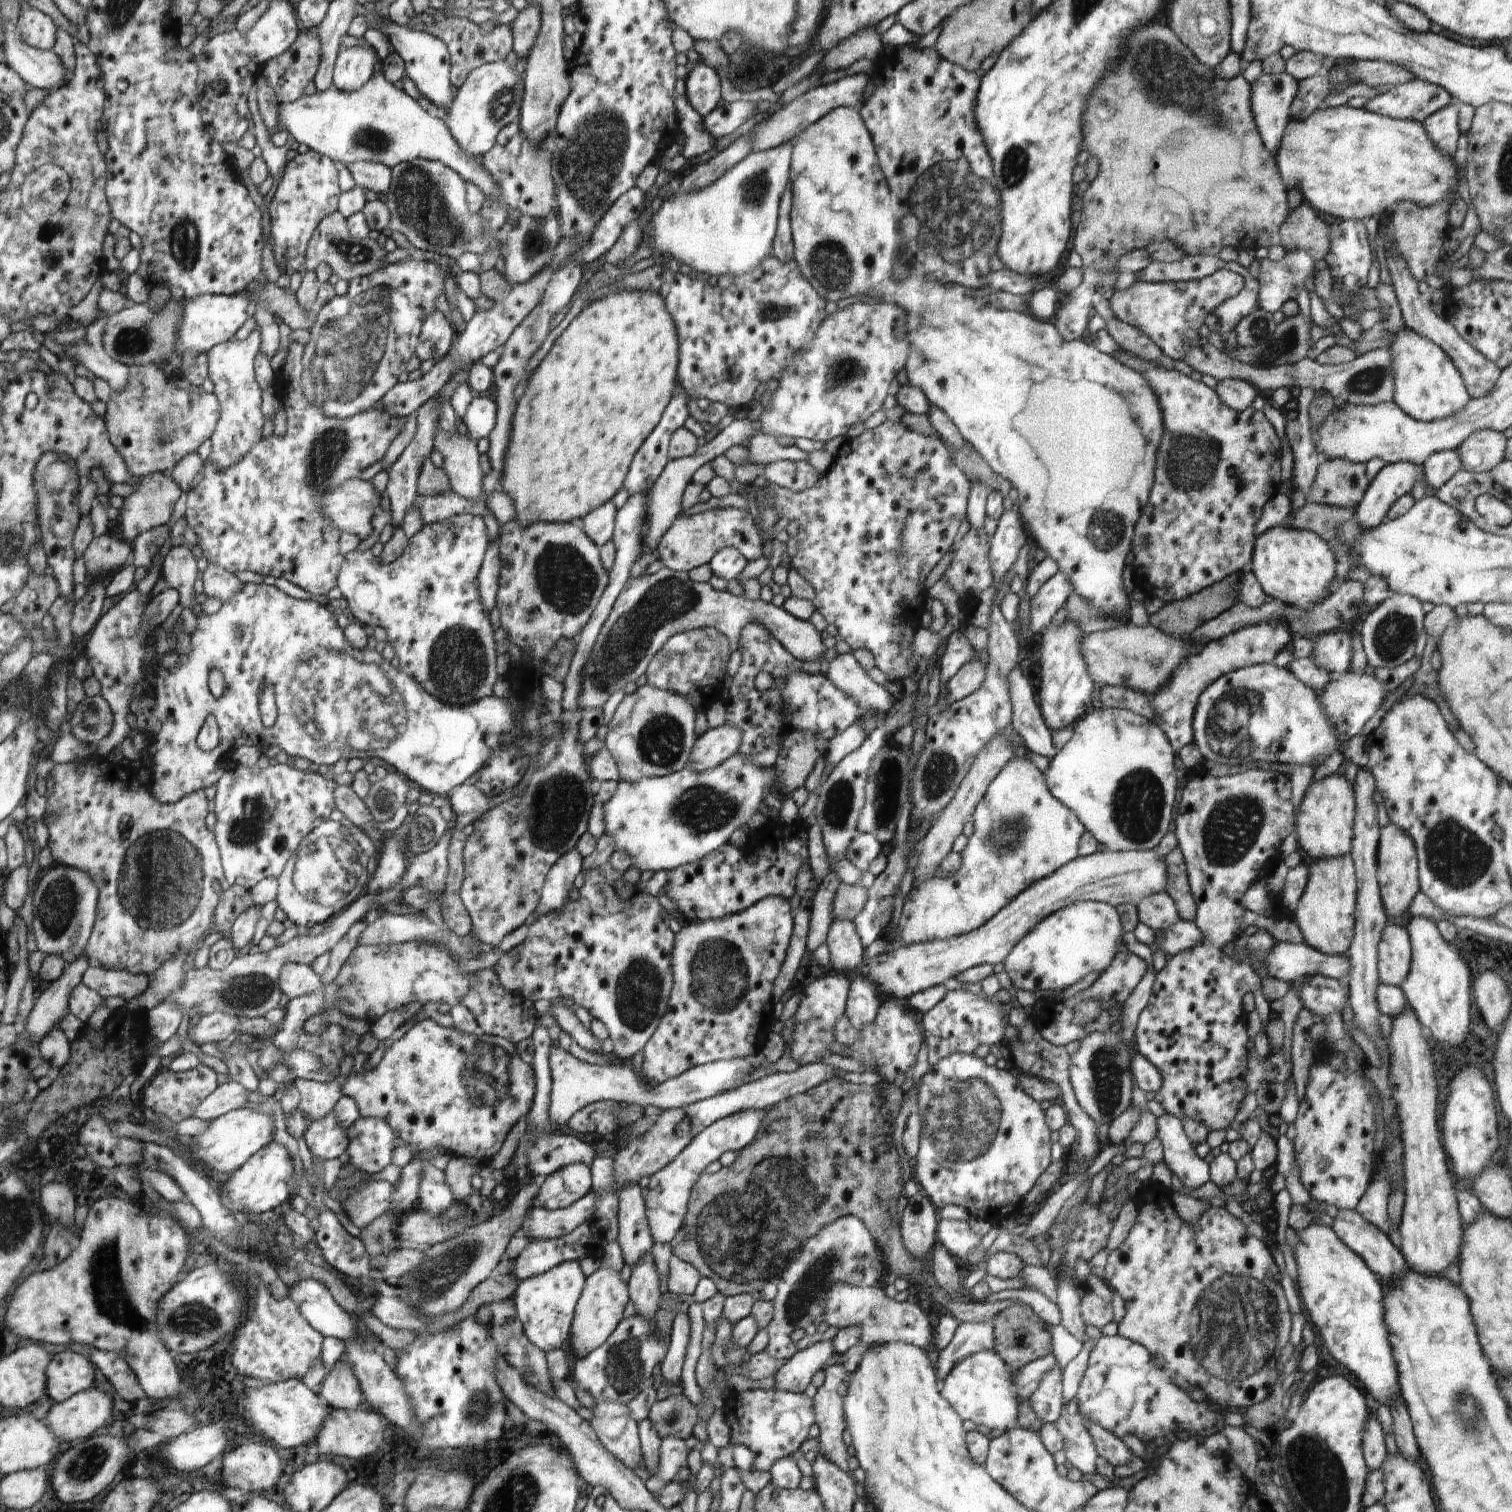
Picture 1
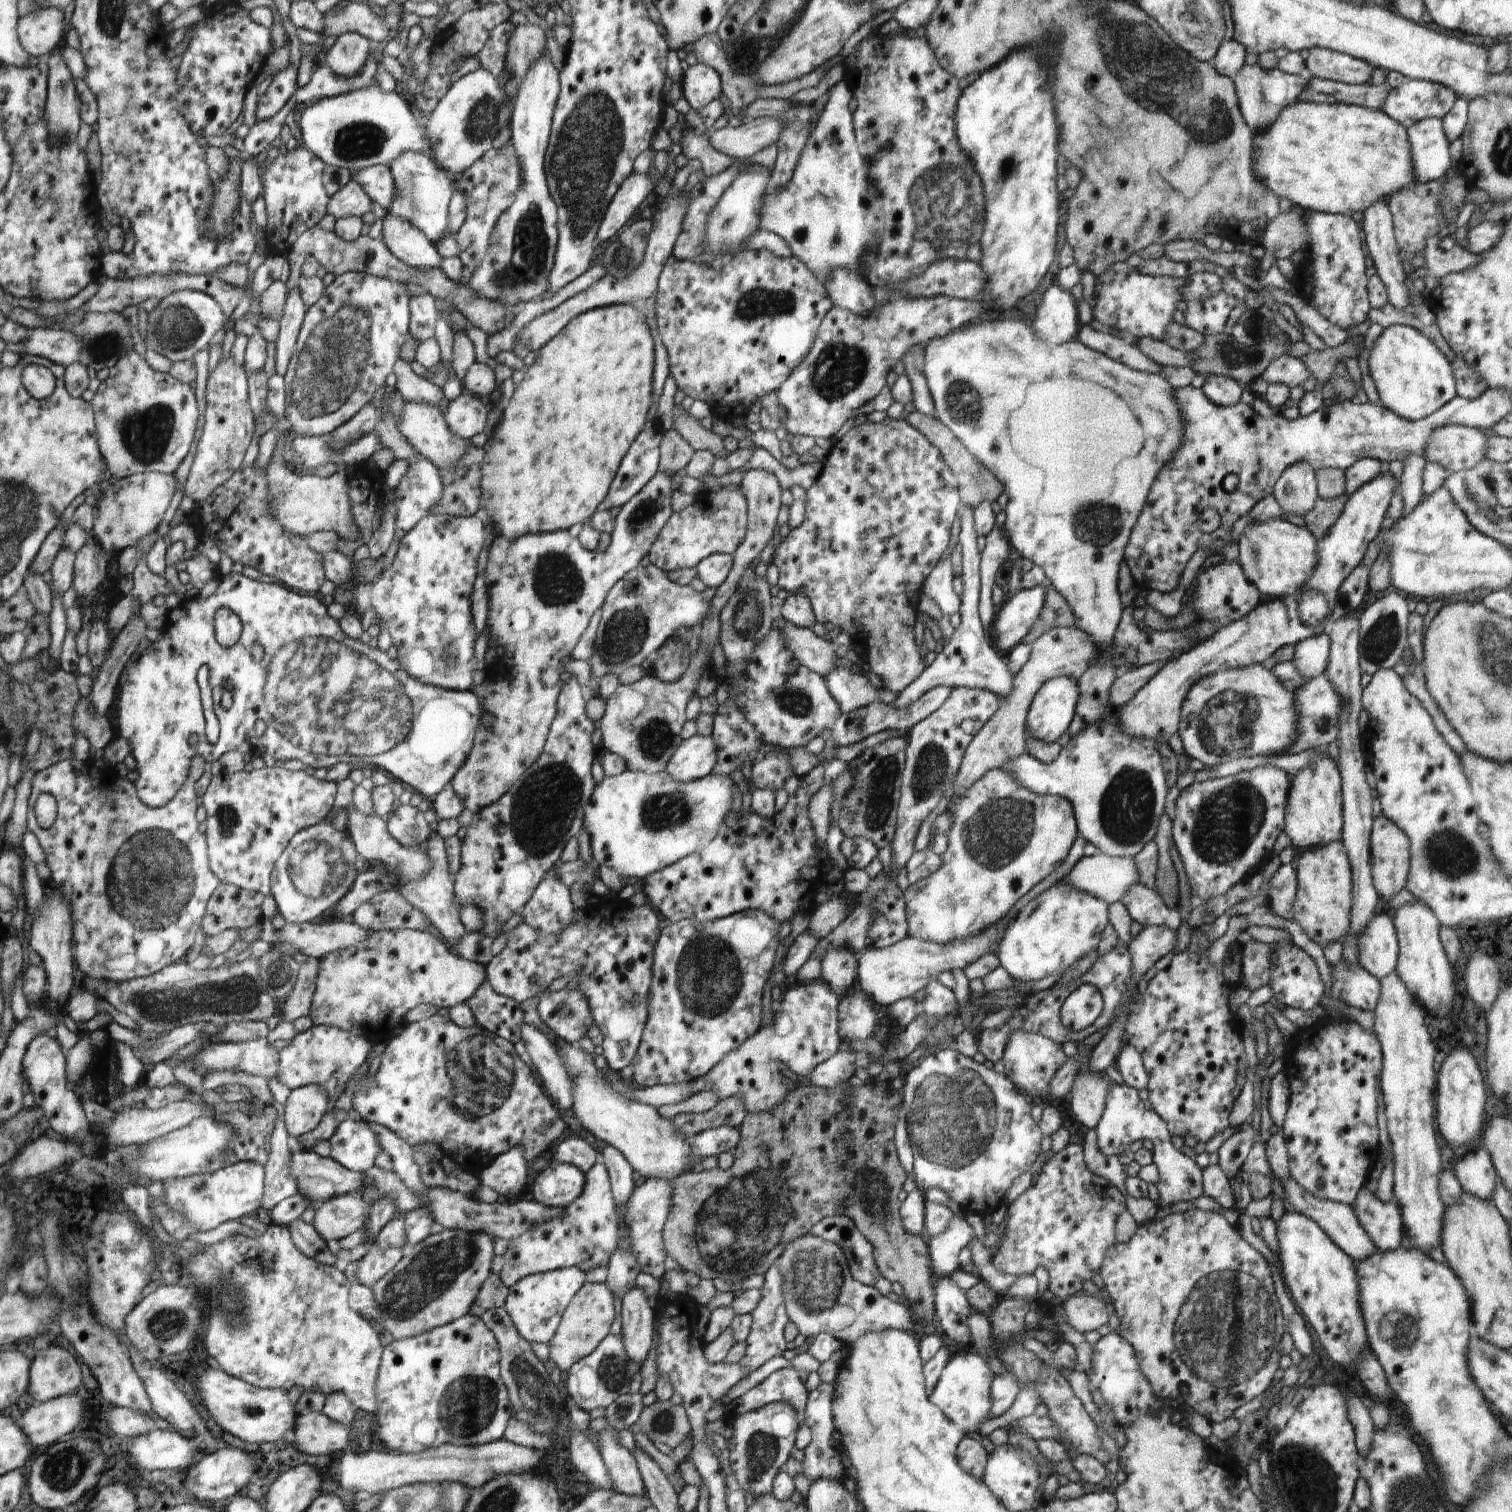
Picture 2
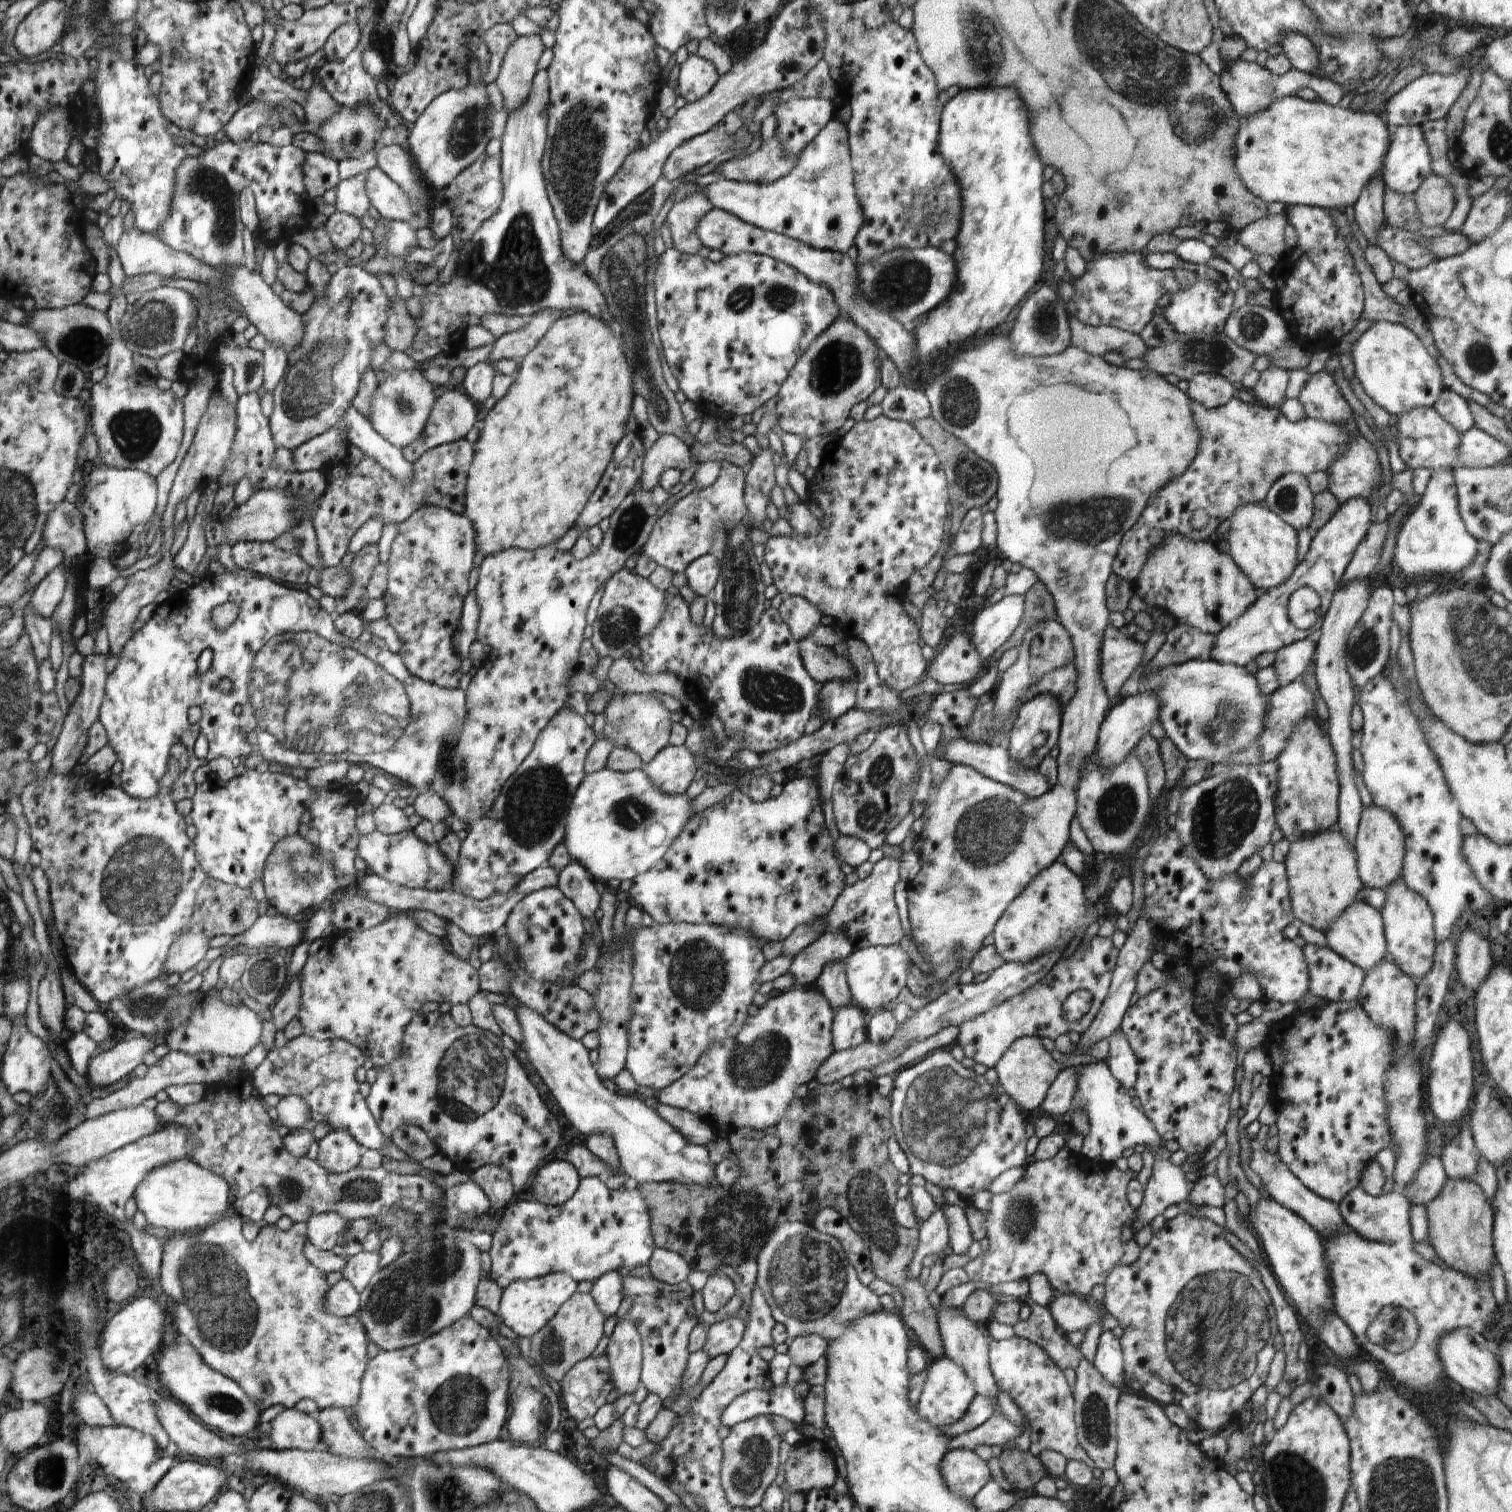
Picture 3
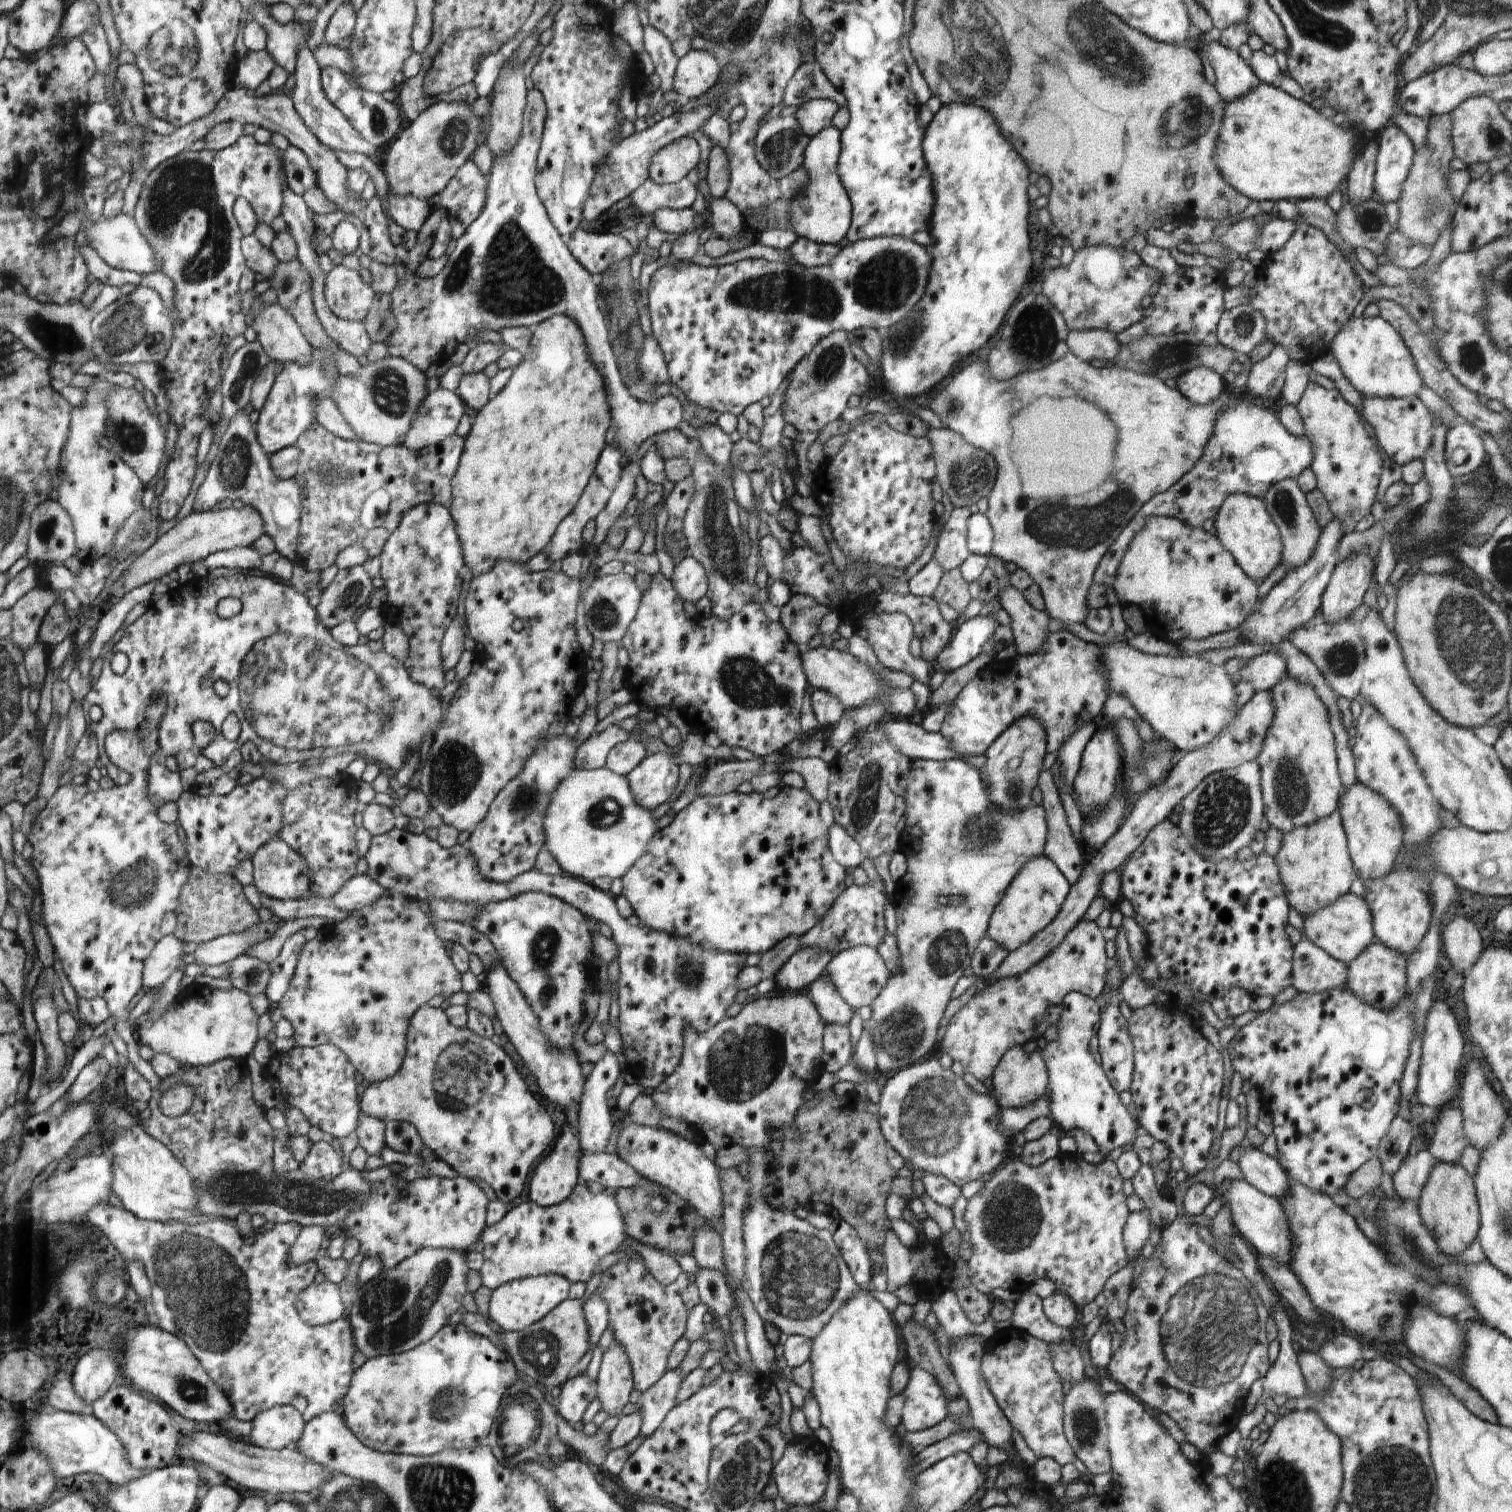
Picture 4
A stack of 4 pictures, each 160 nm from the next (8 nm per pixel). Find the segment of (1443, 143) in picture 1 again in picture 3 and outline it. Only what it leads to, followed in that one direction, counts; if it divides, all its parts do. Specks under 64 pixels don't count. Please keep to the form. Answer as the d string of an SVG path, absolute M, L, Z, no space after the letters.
M1420 125L1398 126L1382 168L1385 188L1412 194L1431 174L1432 156Z

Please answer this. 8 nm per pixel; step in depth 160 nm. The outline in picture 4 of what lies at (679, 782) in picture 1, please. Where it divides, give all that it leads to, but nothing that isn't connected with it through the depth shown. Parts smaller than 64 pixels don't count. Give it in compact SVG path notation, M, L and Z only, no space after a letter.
M608 768L575 769L563 780L551 803L545 821L547 844L544 847L552 852L565 875L590 883L596 878L606 876L612 880L622 879L622 876L625 876L649 851L651 840L659 834L659 830L655 828L658 819L654 810L637 801L628 776L619 776Z

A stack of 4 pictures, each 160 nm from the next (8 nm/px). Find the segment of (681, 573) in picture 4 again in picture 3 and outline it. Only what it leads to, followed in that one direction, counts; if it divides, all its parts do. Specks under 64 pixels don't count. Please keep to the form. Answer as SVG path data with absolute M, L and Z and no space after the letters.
M710 553L693 560L685 572L686 578L688 578L687 586L697 596L711 597L712 589L719 575L719 564Z

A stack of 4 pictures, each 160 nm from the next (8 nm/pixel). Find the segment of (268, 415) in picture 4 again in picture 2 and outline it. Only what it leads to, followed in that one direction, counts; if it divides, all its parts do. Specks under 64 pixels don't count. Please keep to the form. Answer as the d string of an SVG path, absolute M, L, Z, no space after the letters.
M352 271L336 276L336 278L332 280L332 284L324 290L322 298L320 298L316 304L308 308L297 342L294 346L294 354L288 365L287 373L284 376L286 386L290 386L290 390L292 390L292 402L286 404L285 416L288 418L288 424L284 427L292 428L292 432L298 434L298 436L325 436L326 434L331 434L336 428L342 427L348 420L358 415L379 391L384 391L384 388L387 386L387 376L395 370L395 364L400 360L400 348L402 348L402 344L406 342L406 338L408 338L411 332L412 298L408 294L407 285L406 282L376 278L376 276L370 274Z

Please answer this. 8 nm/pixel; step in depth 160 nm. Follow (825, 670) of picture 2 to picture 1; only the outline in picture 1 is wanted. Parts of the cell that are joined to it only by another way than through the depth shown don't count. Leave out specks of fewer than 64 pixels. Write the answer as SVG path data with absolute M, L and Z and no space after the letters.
M665 567L656 573L629 579L590 650L590 658L583 671L579 706L582 710L604 708L606 700L616 690L624 692L628 683L644 680L650 660L664 647L668 638L678 633L714 626L728 636L730 650L735 652L739 649L744 628L752 622L762 624L797 660L820 660L825 655L827 648L816 628L809 621L795 618L783 607L777 608L761 599L750 601L728 591L714 590L708 583L699 584L692 580L688 572Z

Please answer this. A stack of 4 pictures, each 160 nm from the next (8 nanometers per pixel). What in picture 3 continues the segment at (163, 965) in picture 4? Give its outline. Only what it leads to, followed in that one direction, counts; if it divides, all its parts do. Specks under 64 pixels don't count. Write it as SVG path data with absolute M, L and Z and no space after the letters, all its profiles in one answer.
M184 932L171 948L165 965L166 975L183 974L193 967L203 967L205 955L210 949L210 938L204 934Z

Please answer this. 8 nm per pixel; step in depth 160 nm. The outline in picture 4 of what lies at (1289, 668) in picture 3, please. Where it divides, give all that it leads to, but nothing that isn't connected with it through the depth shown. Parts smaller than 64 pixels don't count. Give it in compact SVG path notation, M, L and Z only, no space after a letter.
M1274 650L1252 658L1246 668L1240 670L1241 681L1252 682L1256 692L1272 690L1284 676L1289 676L1284 658L1280 658Z

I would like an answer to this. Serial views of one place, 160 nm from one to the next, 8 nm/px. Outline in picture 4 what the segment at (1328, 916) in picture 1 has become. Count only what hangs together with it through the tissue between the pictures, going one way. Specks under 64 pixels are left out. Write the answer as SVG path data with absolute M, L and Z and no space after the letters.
M1339 809L1324 820L1318 820L1316 824L1284 833L1275 862L1288 903L1303 918L1332 906L1344 894L1348 894L1352 880L1357 877L1348 853L1348 840Z

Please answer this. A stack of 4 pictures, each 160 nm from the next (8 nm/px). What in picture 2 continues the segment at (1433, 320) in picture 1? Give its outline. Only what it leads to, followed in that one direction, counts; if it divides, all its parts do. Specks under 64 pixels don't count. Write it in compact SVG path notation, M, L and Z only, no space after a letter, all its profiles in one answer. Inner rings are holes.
M1378 200L1376 204L1368 206L1364 211L1364 219L1361 220L1360 226L1364 232L1364 241L1369 251L1369 256L1374 261L1374 269L1384 283L1388 293L1388 301L1396 310L1406 310L1411 305L1410 292L1405 285L1406 274L1403 268L1403 260L1400 260L1400 250L1396 236L1394 235L1393 217L1388 208L1386 200ZM1453 355L1454 362L1451 363L1451 366L1457 396L1468 398L1468 400L1479 398L1489 388L1488 384L1485 384L1484 376L1480 376L1472 366L1468 366L1461 355Z

